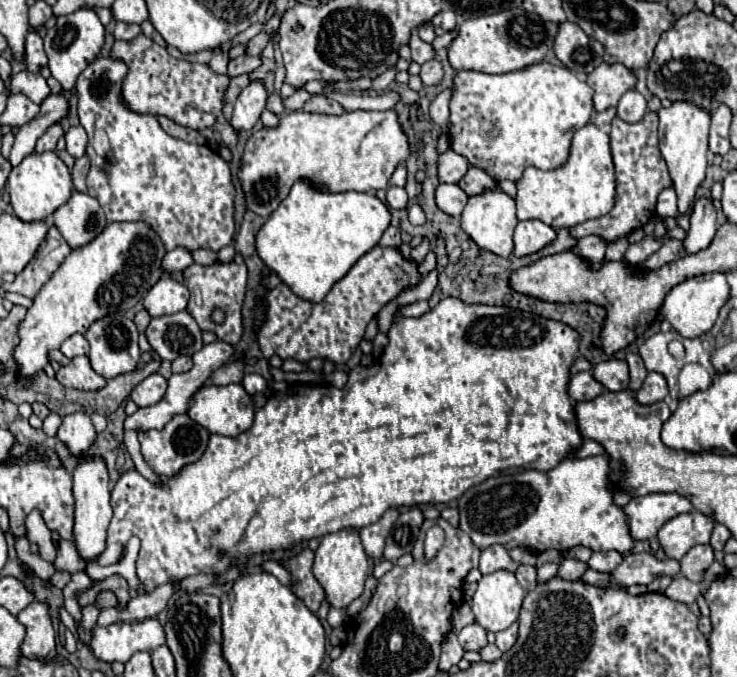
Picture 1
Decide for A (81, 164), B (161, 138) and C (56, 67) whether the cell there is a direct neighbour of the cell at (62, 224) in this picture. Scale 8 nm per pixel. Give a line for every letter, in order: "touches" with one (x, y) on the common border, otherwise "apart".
A: touches (80, 191)
B: touches (100, 206)
C: apart

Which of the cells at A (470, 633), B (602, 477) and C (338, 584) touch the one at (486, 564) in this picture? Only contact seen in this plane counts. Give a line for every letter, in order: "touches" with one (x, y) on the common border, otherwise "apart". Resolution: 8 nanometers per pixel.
A: apart
B: touches (494, 544)
C: apart

